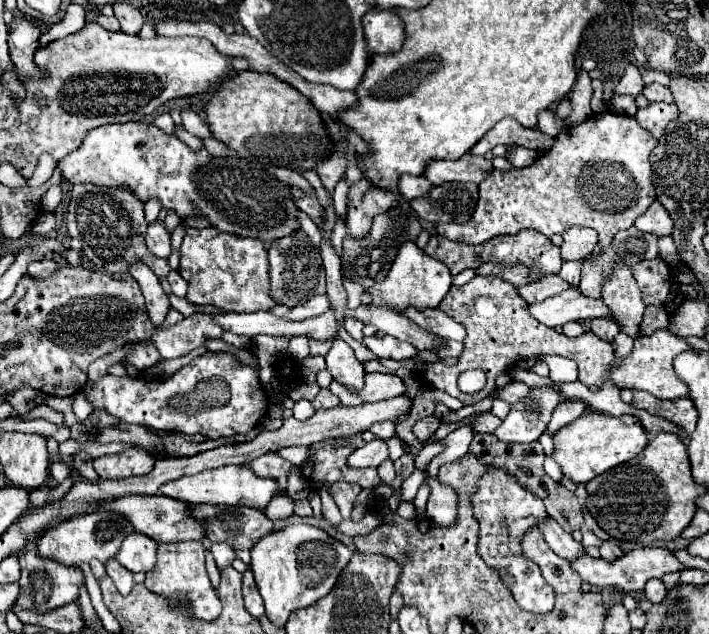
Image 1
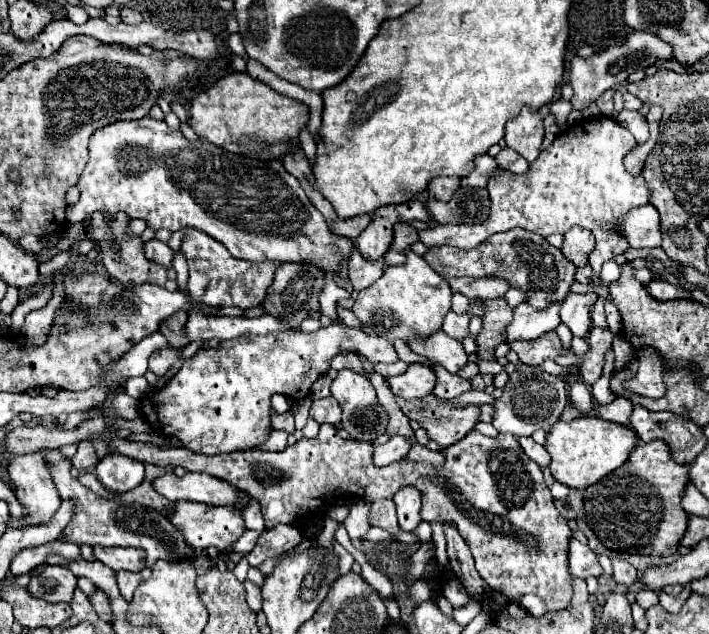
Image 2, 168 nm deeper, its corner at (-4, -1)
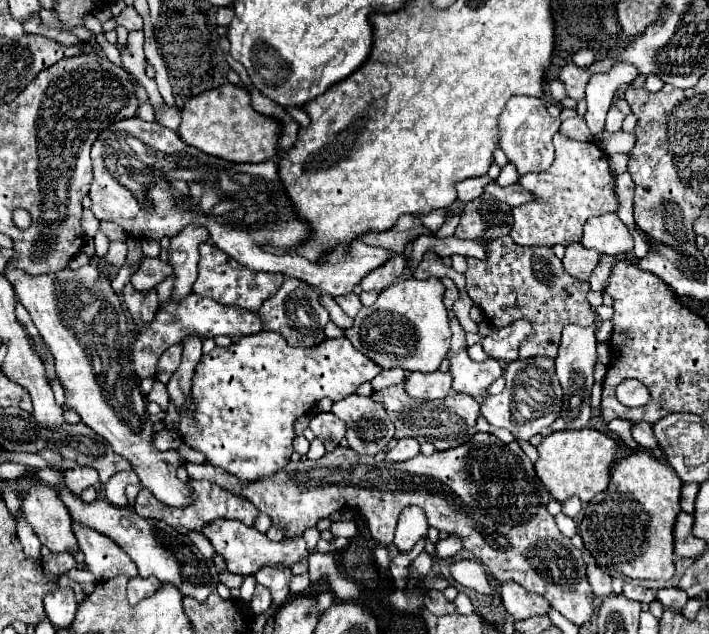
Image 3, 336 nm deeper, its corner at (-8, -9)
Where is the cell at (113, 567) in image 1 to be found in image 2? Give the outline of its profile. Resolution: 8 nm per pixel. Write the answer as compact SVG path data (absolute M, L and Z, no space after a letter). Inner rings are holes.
M118 571L118 573L116 573L116 579L118 579L118 589L120 589L122 597L124 597L126 601L130 601L130 599L132 599L134 589L136 589L136 587L140 585L140 581L142 581L140 573L132 573L132 571Z

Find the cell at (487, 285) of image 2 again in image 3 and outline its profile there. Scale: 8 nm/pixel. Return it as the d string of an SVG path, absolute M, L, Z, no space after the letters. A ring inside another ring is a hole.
M442 279L442 283L444 283L444 287L446 287L444 305L446 305L446 309L452 309L452 305L460 299L460 291L458 291L458 287L454 285L452 279Z

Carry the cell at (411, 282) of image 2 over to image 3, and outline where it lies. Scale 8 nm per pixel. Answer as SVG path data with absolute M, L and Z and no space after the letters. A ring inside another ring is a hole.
M414 277L386 287L374 305L362 307L354 319L352 329L346 331L352 345L378 361L384 369L402 367L406 371L430 373L440 367L450 347L450 319L444 307L444 285L440 279L418 281Z

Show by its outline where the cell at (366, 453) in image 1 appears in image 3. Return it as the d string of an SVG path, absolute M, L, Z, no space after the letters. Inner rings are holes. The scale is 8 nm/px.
M400 439L398 445L386 453L386 459L400 463L400 461L408 461L416 457L418 453L420 453L420 443L416 439Z

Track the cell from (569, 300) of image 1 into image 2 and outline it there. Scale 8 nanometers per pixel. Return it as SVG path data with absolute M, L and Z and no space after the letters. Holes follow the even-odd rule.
M520 303L514 307L514 315L510 325L506 327L506 343L512 341L532 341L538 339L542 333L556 329L560 325L560 305L550 305L544 311L536 311L528 303Z

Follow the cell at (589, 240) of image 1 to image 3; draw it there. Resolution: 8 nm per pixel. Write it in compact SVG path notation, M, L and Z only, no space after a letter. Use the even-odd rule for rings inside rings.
M572 243L566 247L566 255L562 259L564 269L576 279L588 279L596 269L600 253L596 249L586 249L582 243Z

